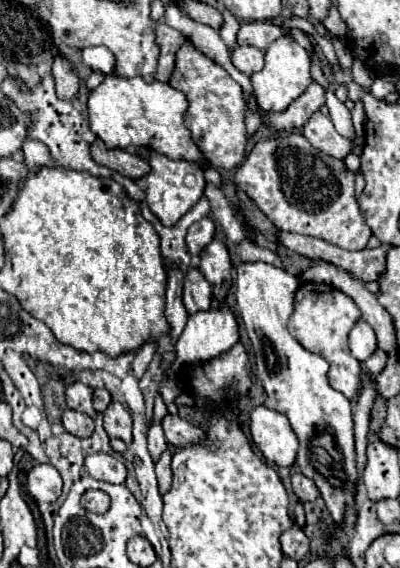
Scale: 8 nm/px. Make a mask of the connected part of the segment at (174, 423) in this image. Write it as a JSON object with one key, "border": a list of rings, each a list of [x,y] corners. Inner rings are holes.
{"border":[[[165,415],[163,429],[167,443],[177,449],[185,449],[187,445],[203,445],[207,439],[207,433],[201,427],[183,421],[179,415]]]}

